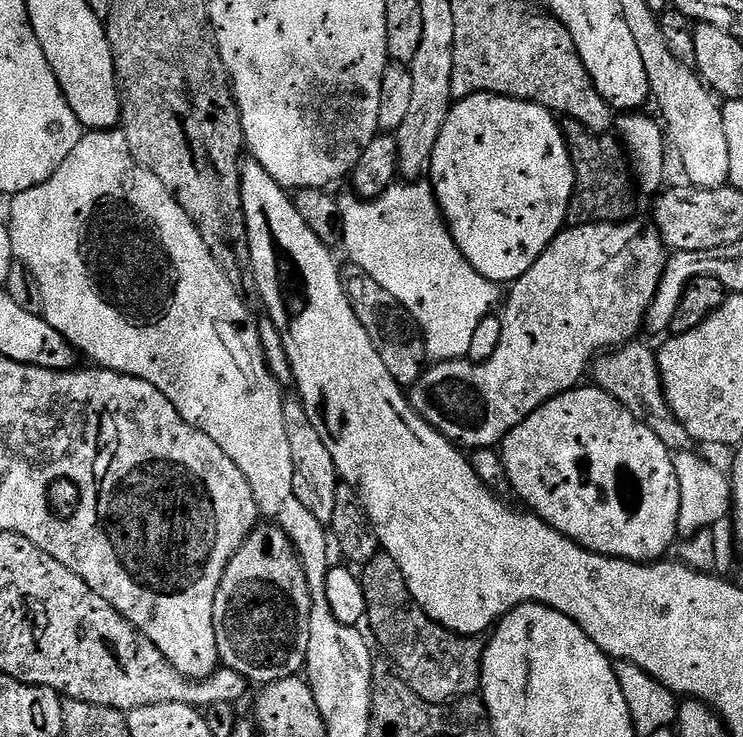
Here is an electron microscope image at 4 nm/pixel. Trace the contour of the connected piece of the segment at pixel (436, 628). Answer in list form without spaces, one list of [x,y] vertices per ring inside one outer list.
[[[377,551],[376,556],[366,561],[359,569],[358,577],[362,590],[365,592],[366,624],[372,627],[372,632],[376,635],[381,650],[393,660],[391,663],[399,679],[406,681],[410,690],[418,694],[418,698],[431,704],[446,704],[473,695],[479,689],[480,664],[484,661],[485,645],[479,644],[481,641],[477,637],[460,636],[457,632],[443,628],[441,624],[428,617],[414,602],[402,578],[402,570],[398,570],[398,562],[394,562],[394,558],[390,558],[388,552]]]

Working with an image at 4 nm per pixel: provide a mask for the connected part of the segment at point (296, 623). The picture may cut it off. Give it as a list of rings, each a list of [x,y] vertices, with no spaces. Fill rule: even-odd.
[[[261,523],[244,539],[244,544],[226,566],[216,591],[212,621],[216,649],[220,655],[219,663],[234,670],[245,681],[252,683],[253,680],[256,686],[303,673],[308,663],[308,622],[311,609],[312,599],[306,574],[290,538],[275,524]]]

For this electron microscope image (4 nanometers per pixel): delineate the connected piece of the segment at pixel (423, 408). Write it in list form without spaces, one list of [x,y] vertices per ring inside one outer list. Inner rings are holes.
[[[627,218],[619,223],[576,224],[560,231],[550,242],[550,246],[540,255],[538,262],[534,262],[534,266],[530,266],[530,270],[526,270],[526,274],[522,274],[522,278],[518,278],[511,285],[512,293],[508,296],[508,305],[505,306],[504,312],[502,311],[500,321],[502,338],[492,357],[489,360],[483,360],[481,364],[474,364],[467,358],[461,358],[459,360],[441,360],[425,367],[424,373],[410,388],[410,403],[413,410],[427,424],[434,426],[434,430],[441,432],[447,440],[452,441],[461,449],[492,448],[499,445],[508,433],[514,431],[529,414],[541,408],[545,402],[553,400],[555,396],[561,396],[564,392],[571,392],[573,388],[577,387],[583,381],[580,380],[583,376],[585,379],[595,357],[609,350],[615,350],[621,344],[635,341],[639,337],[636,335],[639,334],[640,328],[642,332],[645,327],[650,306],[656,301],[656,291],[664,277],[664,267],[668,264],[670,252],[665,248],[664,240],[660,236],[660,231],[656,229],[655,223],[649,222],[647,219],[645,219],[646,221],[634,219]]]

